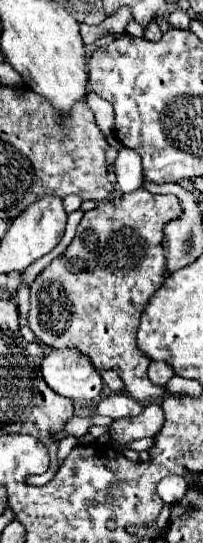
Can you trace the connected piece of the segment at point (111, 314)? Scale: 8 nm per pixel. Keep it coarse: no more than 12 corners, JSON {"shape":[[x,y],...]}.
{"shape":[[145,188],[85,212],[31,286],[49,348],[167,398],[137,346],[165,280],[177,196]]}

